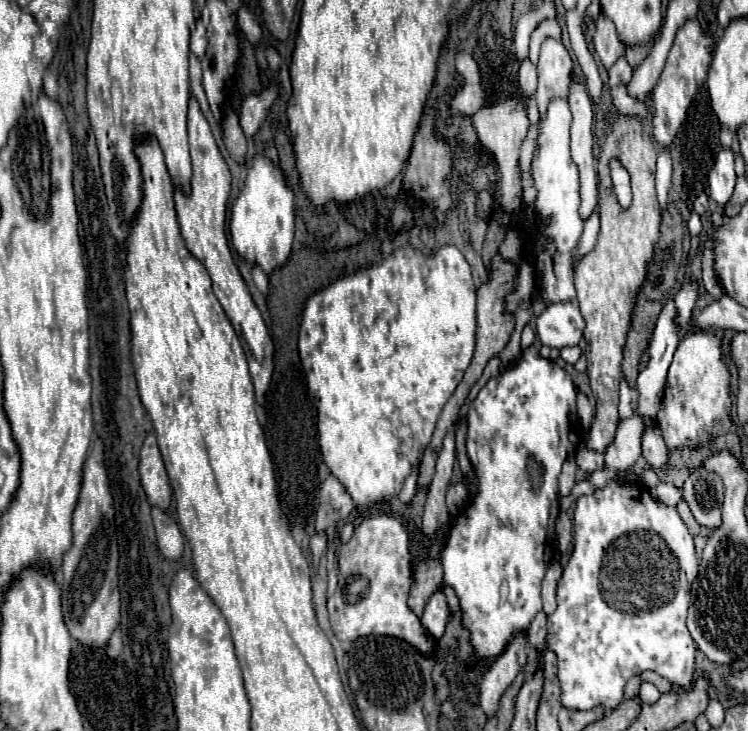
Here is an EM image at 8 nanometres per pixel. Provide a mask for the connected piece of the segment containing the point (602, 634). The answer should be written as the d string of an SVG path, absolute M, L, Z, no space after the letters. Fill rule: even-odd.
M614 481L614 483L606 483L606 487L590 493L590 495L582 495L576 501L576 509L574 509L574 551L572 551L572 557L570 557L568 565L564 567L564 573L558 581L558 591L556 591L558 607L548 617L548 637L546 637L548 647L558 657L558 681L560 681L560 689L562 689L562 695L560 695L562 705L568 709L582 709L582 711L594 709L596 705L614 709L624 699L622 691L624 691L626 681L634 675L640 675L646 669L660 673L664 679L668 679L674 685L674 689L688 689L694 679L696 645L686 629L686 611L688 611L688 601L690 601L690 593L688 593L690 583L696 579L696 573L698 573L698 559L696 559L696 549L694 549L694 537L686 529L676 507L658 503L656 499L652 499L652 495L640 483Z

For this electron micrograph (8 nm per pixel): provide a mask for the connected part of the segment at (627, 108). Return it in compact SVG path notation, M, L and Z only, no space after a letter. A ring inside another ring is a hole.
M618 85L610 91L612 95L612 107L618 115L634 115L640 119L647 118L649 111L646 111L646 105L634 97L630 97L626 85Z

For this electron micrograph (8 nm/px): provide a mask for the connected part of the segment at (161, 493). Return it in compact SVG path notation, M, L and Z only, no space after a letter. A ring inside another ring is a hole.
M148 433L140 449L140 475L142 475L142 487L148 495L150 505L168 509L172 501L172 487L170 487L168 473L166 473L154 433Z

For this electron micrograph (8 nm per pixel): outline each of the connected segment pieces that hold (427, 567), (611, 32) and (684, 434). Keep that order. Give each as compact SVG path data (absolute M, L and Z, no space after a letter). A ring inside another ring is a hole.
M424 561L414 567L414 581L408 605L416 615L422 615L426 599L442 587L442 565L438 561Z
M606 15L598 17L592 43L594 43L594 51L600 57L604 67L612 67L616 63L616 59L624 55L624 43L618 39L614 23L610 23L610 19L606 19Z
M708 329L688 331L676 353L668 371L670 389L660 403L658 425L666 435L668 449L698 447L712 437L726 435L732 429L732 399L730 399L730 367L724 361L722 339Z

